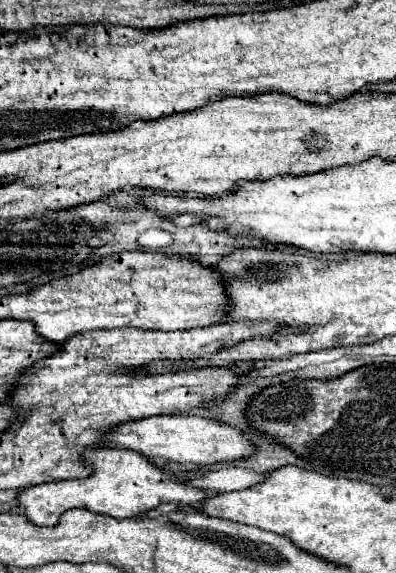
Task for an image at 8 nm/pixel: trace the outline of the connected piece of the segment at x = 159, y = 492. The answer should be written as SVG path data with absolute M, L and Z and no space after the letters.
M92 446L84 452L82 460L92 466L92 476L40 484L40 486L26 488L18 494L18 504L24 508L24 514L28 520L32 520L32 524L52 526L70 508L84 508L84 510L106 514L112 518L130 518L140 512L152 510L164 502L196 504L208 498L204 490L192 488L186 482L172 480L156 464L152 464L150 460L144 460L144 456L140 456L138 452Z

